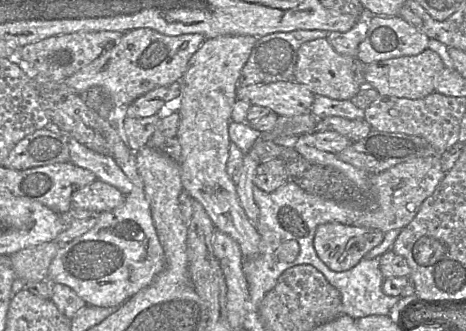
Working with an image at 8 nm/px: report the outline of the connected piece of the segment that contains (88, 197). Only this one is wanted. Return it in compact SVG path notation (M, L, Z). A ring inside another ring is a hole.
M96 179L91 184L75 191L71 206L98 213L121 206L126 196L114 186Z

